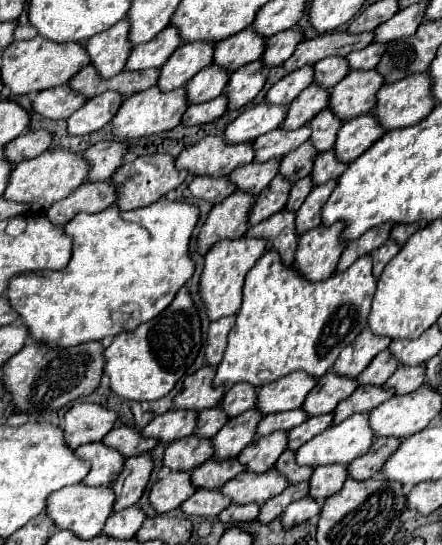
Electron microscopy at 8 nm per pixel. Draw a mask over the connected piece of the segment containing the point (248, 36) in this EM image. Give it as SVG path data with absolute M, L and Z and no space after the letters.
M253 27L239 31L233 37L223 39L215 45L215 59L213 63L225 67L227 71L235 71L251 61L261 59L265 51L265 37L257 35Z

